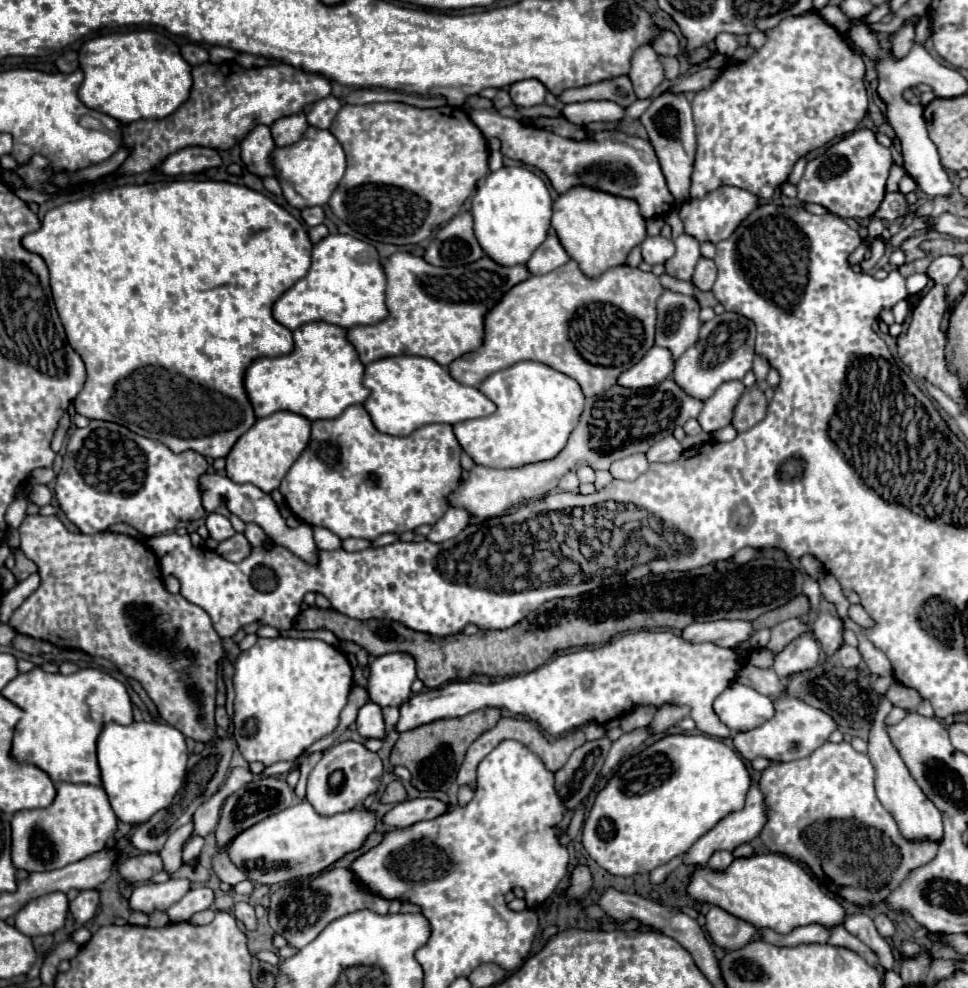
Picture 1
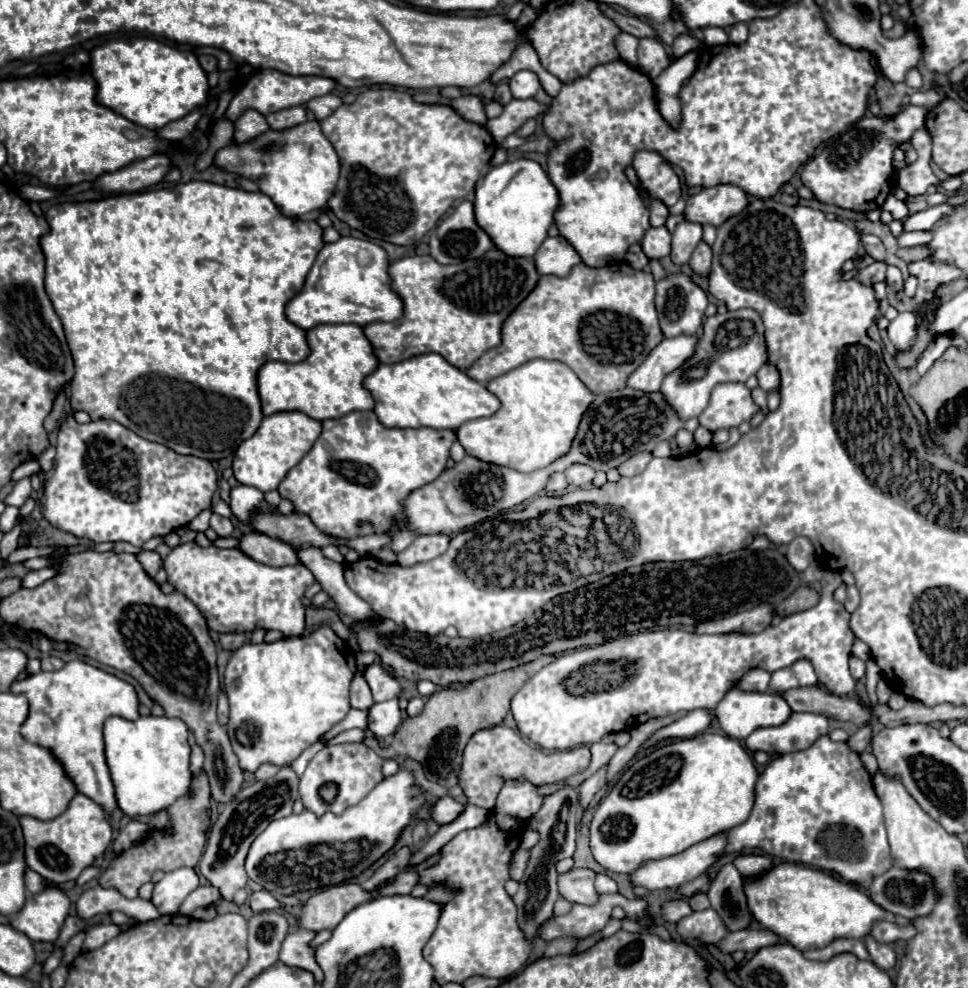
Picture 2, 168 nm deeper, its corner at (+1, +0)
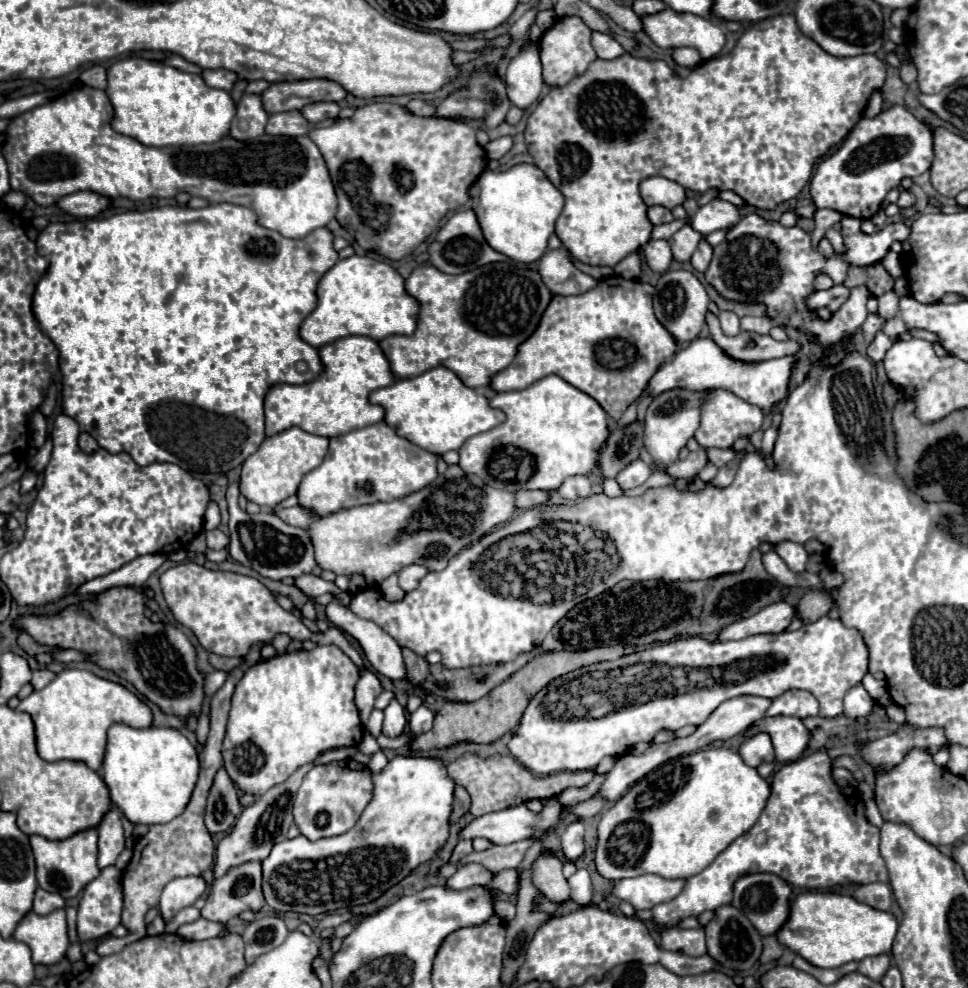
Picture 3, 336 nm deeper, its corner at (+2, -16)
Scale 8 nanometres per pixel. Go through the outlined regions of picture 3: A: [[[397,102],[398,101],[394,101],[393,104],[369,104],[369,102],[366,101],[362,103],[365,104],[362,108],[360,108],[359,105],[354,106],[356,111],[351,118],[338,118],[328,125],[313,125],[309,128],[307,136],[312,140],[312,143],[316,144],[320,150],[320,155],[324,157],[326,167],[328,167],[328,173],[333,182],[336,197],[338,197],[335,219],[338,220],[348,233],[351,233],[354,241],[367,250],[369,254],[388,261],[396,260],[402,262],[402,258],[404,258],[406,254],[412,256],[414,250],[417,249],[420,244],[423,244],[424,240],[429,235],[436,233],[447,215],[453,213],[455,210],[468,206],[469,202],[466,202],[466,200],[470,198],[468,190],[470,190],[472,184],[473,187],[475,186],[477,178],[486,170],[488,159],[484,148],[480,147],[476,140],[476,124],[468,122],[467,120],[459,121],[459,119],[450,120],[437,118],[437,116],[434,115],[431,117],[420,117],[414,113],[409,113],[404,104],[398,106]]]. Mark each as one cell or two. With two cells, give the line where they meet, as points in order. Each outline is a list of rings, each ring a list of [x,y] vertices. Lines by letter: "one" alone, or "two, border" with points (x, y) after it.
A: one

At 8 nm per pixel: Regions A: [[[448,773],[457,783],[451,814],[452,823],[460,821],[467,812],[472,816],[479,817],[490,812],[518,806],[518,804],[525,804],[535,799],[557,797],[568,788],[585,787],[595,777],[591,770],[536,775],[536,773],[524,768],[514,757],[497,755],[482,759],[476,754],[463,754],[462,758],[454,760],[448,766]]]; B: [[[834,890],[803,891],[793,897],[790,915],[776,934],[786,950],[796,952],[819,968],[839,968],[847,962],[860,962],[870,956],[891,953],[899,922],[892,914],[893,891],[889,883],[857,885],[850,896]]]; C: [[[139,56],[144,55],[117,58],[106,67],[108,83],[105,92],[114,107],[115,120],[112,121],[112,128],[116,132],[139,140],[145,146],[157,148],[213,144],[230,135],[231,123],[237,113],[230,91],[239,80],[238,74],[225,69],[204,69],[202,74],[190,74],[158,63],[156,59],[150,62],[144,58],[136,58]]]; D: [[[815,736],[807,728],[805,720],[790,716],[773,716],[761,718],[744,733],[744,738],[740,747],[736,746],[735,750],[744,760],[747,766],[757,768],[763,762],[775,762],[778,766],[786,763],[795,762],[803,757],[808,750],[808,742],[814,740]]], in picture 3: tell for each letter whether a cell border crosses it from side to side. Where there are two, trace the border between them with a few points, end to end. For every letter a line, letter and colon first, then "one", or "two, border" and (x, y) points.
A: two, border (457, 785), (461, 785), (470, 796), (469, 811)
B: two, border (851, 895), (864, 903), (890, 911)
C: two, border (201, 74), (203, 79), (212, 87), (229, 91)
D: two, border (744, 737), (759, 731), (765, 731), (769, 735), (775, 761)

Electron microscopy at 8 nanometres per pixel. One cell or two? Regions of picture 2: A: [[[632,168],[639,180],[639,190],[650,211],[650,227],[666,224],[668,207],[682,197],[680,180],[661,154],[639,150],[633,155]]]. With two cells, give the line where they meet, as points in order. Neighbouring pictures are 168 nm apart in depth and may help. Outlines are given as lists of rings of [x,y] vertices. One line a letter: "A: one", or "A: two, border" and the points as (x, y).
A: two, border (641, 192), (645, 192), (653, 199), (659, 199), (668, 206)

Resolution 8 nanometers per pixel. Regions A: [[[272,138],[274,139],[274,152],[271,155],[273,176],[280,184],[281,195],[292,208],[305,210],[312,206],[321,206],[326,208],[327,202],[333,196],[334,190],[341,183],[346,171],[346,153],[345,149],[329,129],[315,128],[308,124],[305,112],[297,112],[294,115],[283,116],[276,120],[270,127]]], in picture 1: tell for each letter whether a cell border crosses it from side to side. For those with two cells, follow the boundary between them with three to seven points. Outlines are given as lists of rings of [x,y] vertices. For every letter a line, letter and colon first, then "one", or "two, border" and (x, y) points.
A: two, border (309, 125), (296, 143), (276, 146)

